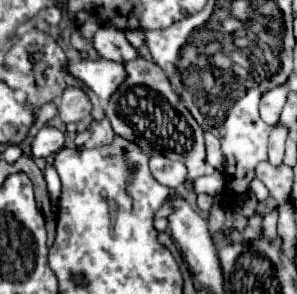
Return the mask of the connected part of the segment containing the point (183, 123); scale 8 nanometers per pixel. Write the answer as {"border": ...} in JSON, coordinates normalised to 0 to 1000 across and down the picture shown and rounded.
{"border":[[[465,194],[458,207],[431,207],[418,214],[424,228],[424,276],[397,296],[397,310],[370,330],[364,371],[357,371],[357,398],[377,418],[377,439],[391,459],[451,480],[471,493],[471,507],[492,527],[552,527],[579,548],[613,548],[633,568],[633,609],[626,609],[626,636],[646,643],[646,616],[660,602],[680,595],[707,595],[721,588],[721,575],[694,554],[694,514],[687,514],[687,446],[673,439],[673,425],[653,412],[653,398],[640,391],[640,378],[620,364],[620,350],[606,344],[606,330],[579,310],[566,262],[552,255],[552,241],[519,214],[519,207],[492,207],[485,194]]]}

